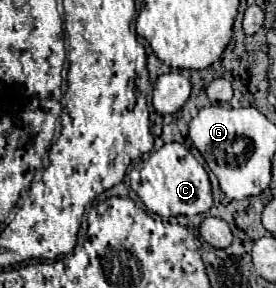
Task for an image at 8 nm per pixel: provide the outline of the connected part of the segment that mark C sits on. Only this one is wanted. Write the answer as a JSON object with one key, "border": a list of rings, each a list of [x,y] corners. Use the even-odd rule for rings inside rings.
{"border":[[[165,143],[159,151],[153,151],[145,161],[129,171],[131,189],[139,195],[143,205],[161,217],[169,215],[199,215],[213,205],[209,175],[203,165],[181,143]]]}

